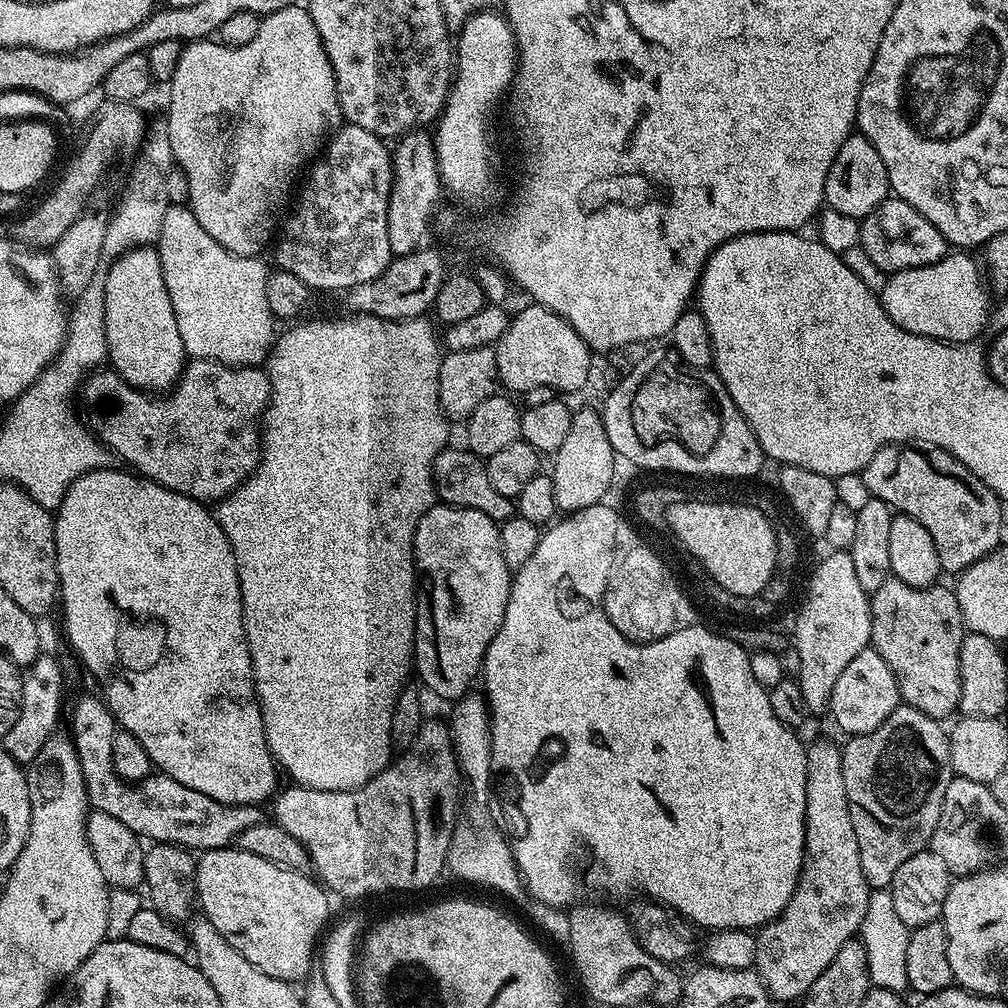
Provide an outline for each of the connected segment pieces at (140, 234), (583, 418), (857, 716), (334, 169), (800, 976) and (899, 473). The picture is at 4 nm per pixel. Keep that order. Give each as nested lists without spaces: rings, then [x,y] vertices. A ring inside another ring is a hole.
[[[163,123],[154,125],[152,132],[150,128],[150,135],[139,149],[139,156],[136,169],[133,170],[132,178],[128,182],[128,189],[125,190],[124,198],[120,202],[120,209],[116,213],[113,211],[108,221],[108,233],[102,242],[104,262],[117,260],[119,256],[135,248],[155,245],[160,238],[164,213],[170,207],[166,199],[166,185],[170,180],[168,171],[174,168],[168,129]]]
[[[590,409],[573,411],[570,430],[562,438],[562,446],[554,454],[556,460],[550,469],[556,507],[561,513],[577,512],[594,508],[612,488],[612,475],[616,472],[618,457],[610,446],[610,438],[604,429],[604,421]]]
[[[867,646],[852,659],[846,670],[842,670],[842,674],[838,674],[838,682],[834,682],[827,711],[832,712],[833,722],[842,731],[848,732],[844,734],[854,737],[866,734],[870,730],[878,730],[878,726],[882,726],[882,722],[886,722],[886,718],[890,718],[892,711],[901,707],[901,704],[898,682],[890,666],[882,662],[882,654]]]
[[[345,123],[329,139],[322,155],[311,165],[312,173],[311,168],[307,173],[308,181],[296,200],[296,209],[287,213],[288,221],[286,216],[279,229],[278,239],[274,244],[276,268],[279,271],[294,274],[294,277],[311,290],[321,288],[324,292],[340,292],[343,288],[355,290],[366,282],[374,282],[374,278],[378,278],[378,274],[386,270],[386,266],[394,258],[388,233],[388,199],[393,186],[393,153],[390,148],[388,152],[384,144],[387,143],[381,137],[370,134],[370,130],[349,123]]]
[[[816,740],[813,744],[809,743],[804,749],[806,754],[806,838],[804,839],[804,861],[802,870],[798,878],[798,886],[790,898],[790,902],[782,910],[778,918],[774,918],[770,923],[765,924],[763,928],[755,933],[756,938],[756,962],[755,971],[759,972],[760,977],[764,980],[764,985],[768,988],[768,995],[773,1001],[776,1000],[796,1000],[799,1001],[814,986],[818,974],[834,962],[834,954],[842,950],[842,946],[847,940],[853,939],[859,933],[862,926],[862,918],[866,918],[866,902],[870,891],[866,882],[866,874],[862,874],[862,858],[858,854],[858,838],[854,834],[854,822],[850,822],[850,806],[846,798],[846,781],[842,778],[842,748],[839,743],[835,744],[832,740]]]
[[[908,442],[886,444],[873,454],[859,475],[869,497],[926,526],[926,534],[934,538],[934,550],[938,550],[938,562],[945,573],[964,572],[978,562],[978,558],[1001,547],[1002,502],[986,482],[970,474],[970,470],[946,450],[913,446]]]

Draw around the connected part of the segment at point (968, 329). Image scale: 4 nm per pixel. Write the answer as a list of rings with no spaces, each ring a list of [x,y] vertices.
[[[956,250],[943,256],[937,264],[921,268],[901,268],[887,277],[885,288],[879,292],[880,304],[898,327],[916,336],[928,336],[932,340],[947,340],[950,344],[967,344],[977,339],[980,331],[989,327],[990,305],[988,288],[981,265],[964,250]]]

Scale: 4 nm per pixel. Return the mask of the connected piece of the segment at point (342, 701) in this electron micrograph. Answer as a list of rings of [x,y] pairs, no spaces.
[[[356,314],[349,320],[324,320],[321,324],[304,325],[300,322],[289,332],[281,331],[276,337],[276,343],[272,345],[272,353],[266,361],[268,381],[272,387],[272,396],[268,399],[268,407],[262,417],[262,451],[260,453],[260,465],[256,471],[248,477],[244,483],[224,497],[215,505],[214,515],[217,522],[222,526],[230,546],[234,550],[234,558],[238,566],[238,578],[240,579],[240,593],[242,594],[242,606],[244,607],[244,629],[248,639],[248,649],[252,659],[252,681],[256,684],[256,697],[260,700],[260,713],[264,723],[264,733],[268,748],[272,752],[272,758],[281,769],[288,771],[289,781],[295,782],[302,788],[313,788],[323,792],[349,792],[355,788],[361,788],[371,776],[376,775],[378,763],[376,759],[380,756],[380,740],[389,739],[390,714],[394,710],[394,702],[398,698],[400,689],[409,683],[408,672],[414,668],[414,645],[416,643],[416,593],[418,591],[418,573],[416,571],[416,559],[412,556],[412,543],[416,533],[416,524],[430,510],[433,504],[437,503],[436,489],[432,486],[432,463],[438,453],[443,452],[448,440],[449,421],[443,412],[440,411],[440,399],[438,398],[438,374],[440,373],[440,361],[442,359],[442,348],[432,337],[432,328],[427,324],[427,319],[417,318],[414,320],[383,320],[377,316],[367,314]]]

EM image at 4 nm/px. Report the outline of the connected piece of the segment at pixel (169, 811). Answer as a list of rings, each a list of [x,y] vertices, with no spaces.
[[[99,695],[82,697],[72,712],[70,735],[82,766],[88,802],[95,811],[118,818],[118,822],[130,826],[130,830],[134,830],[134,834],[145,841],[178,844],[197,853],[235,845],[242,830],[265,823],[266,812],[259,804],[218,802],[163,774],[153,774],[139,782],[123,780],[112,769],[110,754],[112,733],[117,724],[116,717]]]

